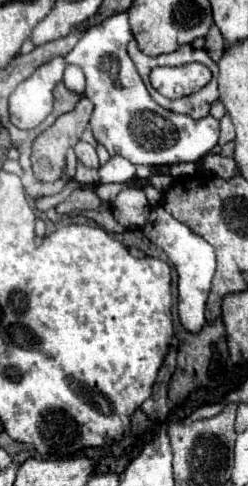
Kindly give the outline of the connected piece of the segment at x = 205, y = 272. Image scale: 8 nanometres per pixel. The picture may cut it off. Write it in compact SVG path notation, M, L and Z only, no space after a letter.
M162 206L152 208L142 232L152 244L162 246L162 250L168 254L170 262L174 264L178 272L178 314L180 314L182 326L190 332L200 332L200 328L206 324L204 308L206 308L206 298L208 298L210 282L216 268L214 248L200 234L194 234L186 224L172 218Z

